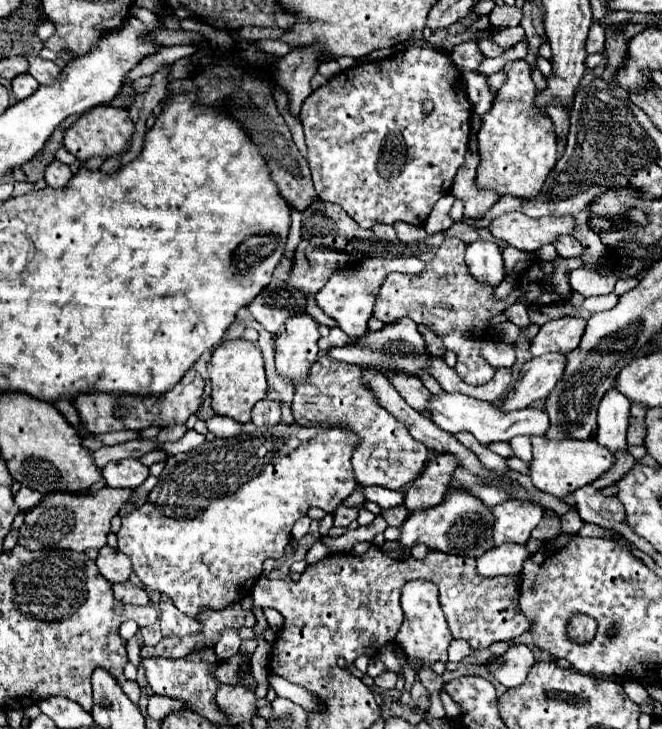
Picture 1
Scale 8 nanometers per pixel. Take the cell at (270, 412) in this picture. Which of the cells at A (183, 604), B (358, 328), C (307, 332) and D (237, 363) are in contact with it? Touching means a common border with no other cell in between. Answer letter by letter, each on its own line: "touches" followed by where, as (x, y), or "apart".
A: touches (264, 427)
B: apart
C: apart
D: touches (253, 407)

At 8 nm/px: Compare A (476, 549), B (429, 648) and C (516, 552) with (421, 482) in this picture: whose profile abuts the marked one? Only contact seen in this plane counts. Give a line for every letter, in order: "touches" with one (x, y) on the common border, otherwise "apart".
A: touches (432, 506)
B: apart
C: apart

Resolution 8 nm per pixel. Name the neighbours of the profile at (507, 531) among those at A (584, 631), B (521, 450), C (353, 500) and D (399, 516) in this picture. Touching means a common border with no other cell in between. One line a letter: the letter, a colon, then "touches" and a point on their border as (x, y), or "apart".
A: apart
B: apart
C: apart
D: apart

